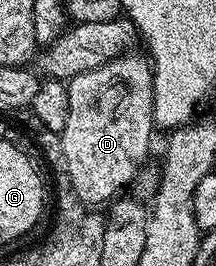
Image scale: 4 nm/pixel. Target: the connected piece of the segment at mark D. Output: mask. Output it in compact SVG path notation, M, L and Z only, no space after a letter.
M122 54L68 81L67 99L71 103L67 126L60 132L61 145L71 186L86 206L108 205L120 188L134 181L149 152L149 139L155 133L153 70L144 55L133 55L137 54Z

